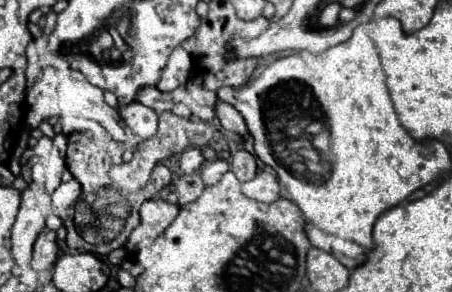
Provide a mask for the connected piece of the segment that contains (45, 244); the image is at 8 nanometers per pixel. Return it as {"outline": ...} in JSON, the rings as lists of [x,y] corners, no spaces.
{"outline":[[[44,228],[36,242],[34,242],[34,256],[32,256],[32,268],[34,270],[46,270],[50,268],[58,258],[58,244],[56,244],[56,232],[50,228]]]}

